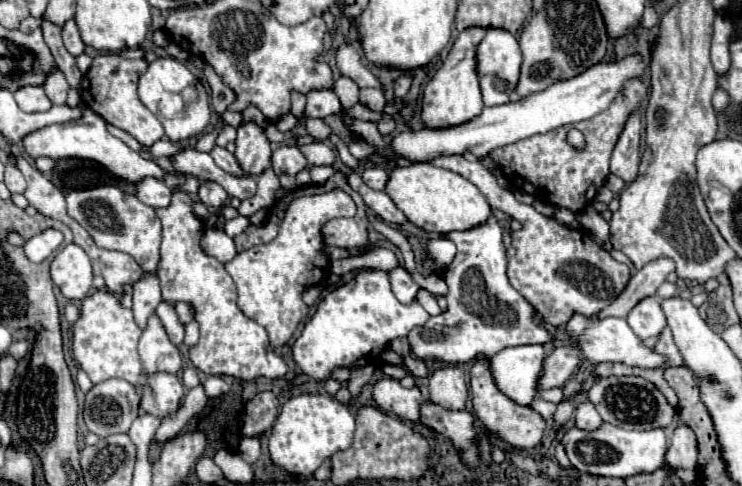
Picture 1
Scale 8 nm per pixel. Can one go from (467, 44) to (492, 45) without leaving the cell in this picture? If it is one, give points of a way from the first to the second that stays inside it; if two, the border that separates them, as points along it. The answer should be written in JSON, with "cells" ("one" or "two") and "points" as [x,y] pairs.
{"cells":"two","points":[[484,107],[480,87],[480,80],[478,75],[477,48],[479,47],[479,44],[483,41],[483,38],[486,36],[486,29]]}

